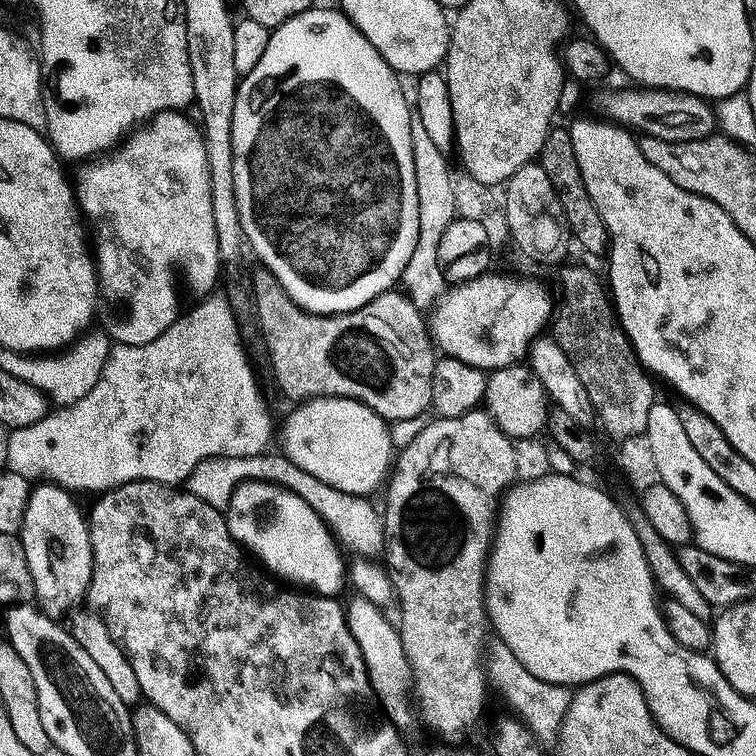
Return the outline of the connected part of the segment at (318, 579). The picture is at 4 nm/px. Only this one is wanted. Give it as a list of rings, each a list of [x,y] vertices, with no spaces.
[[[251,480],[238,486],[226,515],[228,529],[236,543],[251,553],[273,577],[317,596],[336,598],[341,595],[344,582],[346,586],[346,562],[344,566],[341,545],[326,521],[302,502],[302,498],[276,484]]]

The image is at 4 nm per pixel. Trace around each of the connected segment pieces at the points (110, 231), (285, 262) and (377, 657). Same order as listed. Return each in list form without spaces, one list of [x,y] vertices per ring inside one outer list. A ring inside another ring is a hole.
[[[178,112],[154,117],[111,154],[85,163],[80,177],[74,180],[76,203],[94,233],[101,297],[105,309],[108,308],[106,332],[117,345],[150,345],[179,323],[176,268],[184,271],[193,292],[206,298],[215,293],[220,268],[225,267],[214,220],[212,175],[204,134],[186,117]]]
[[[313,10],[306,14],[300,14],[298,18],[294,18],[290,22],[286,22],[282,27],[275,29],[271,33],[272,36],[268,40],[268,45],[264,48],[264,53],[260,56],[260,61],[252,64],[252,72],[249,76],[243,77],[240,81],[240,89],[238,90],[238,98],[234,106],[234,130],[232,131],[232,141],[234,142],[234,190],[238,198],[238,214],[242,218],[242,230],[244,238],[249,249],[256,251],[256,256],[261,260],[263,267],[270,273],[274,274],[274,278],[278,278],[278,282],[282,286],[282,290],[286,290],[286,294],[300,308],[304,308],[308,312],[314,313],[316,316],[351,316],[353,314],[363,313],[366,305],[374,302],[380,296],[384,296],[387,292],[393,291],[403,281],[406,274],[406,268],[410,266],[410,260],[414,258],[414,252],[418,250],[418,238],[420,237],[420,203],[418,202],[418,174],[416,173],[416,165],[418,157],[416,157],[416,144],[412,141],[412,120],[414,124],[414,108],[404,97],[404,88],[401,77],[394,69],[387,64],[382,58],[382,54],[378,54],[376,47],[370,43],[366,37],[354,27],[351,20],[344,15],[343,11],[336,12],[319,12]]]
[[[361,596],[347,605],[348,625],[355,641],[362,650],[363,658],[367,662],[368,673],[371,676],[372,688],[381,699],[381,709],[388,715],[388,719],[401,733],[409,734],[418,724],[418,718],[408,711],[412,703],[411,690],[415,683],[415,676],[405,653],[403,635],[390,624],[383,615],[383,609]]]

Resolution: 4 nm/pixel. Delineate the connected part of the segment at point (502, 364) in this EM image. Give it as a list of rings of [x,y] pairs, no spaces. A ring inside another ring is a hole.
[[[485,274],[479,276],[477,280],[472,280],[470,283],[463,285],[457,285],[454,289],[451,289],[445,296],[438,302],[435,310],[433,311],[434,318],[430,320],[430,331],[433,338],[433,343],[437,349],[449,359],[453,359],[460,362],[465,362],[468,366],[474,366],[475,369],[482,369],[485,373],[491,374],[498,369],[509,368],[512,364],[523,363],[528,357],[532,345],[534,345],[538,339],[547,331],[546,326],[551,325],[556,312],[556,302],[553,296],[548,292],[547,288],[536,280],[515,280],[512,276],[492,276],[493,274]]]

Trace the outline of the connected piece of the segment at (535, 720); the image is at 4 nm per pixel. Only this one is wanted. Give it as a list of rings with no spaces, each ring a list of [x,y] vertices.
[[[499,642],[493,643],[487,653],[486,672],[495,691],[497,688],[508,699],[509,706],[514,711],[520,712],[516,714],[527,727],[531,728],[532,735],[536,737],[537,741],[559,741],[561,739],[564,719],[572,705],[573,689],[534,678],[534,674],[530,674],[530,670],[526,670],[526,666],[522,666],[522,662],[518,662],[518,658],[514,658],[512,651],[505,644]]]

